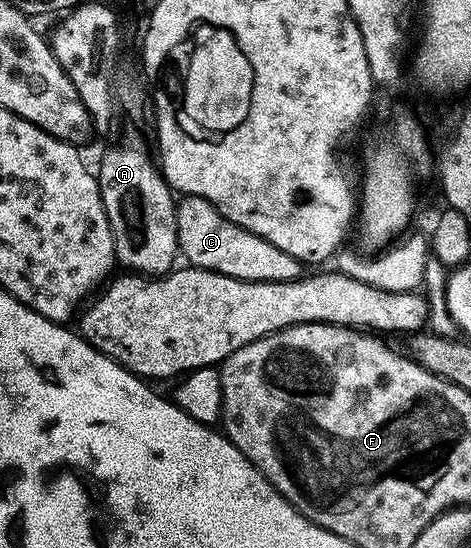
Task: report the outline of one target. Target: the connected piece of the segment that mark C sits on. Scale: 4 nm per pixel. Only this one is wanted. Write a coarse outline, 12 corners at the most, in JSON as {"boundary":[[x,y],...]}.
{"boundary":[[201,196],[176,205],[179,255],[239,280],[286,282],[302,265]]}

